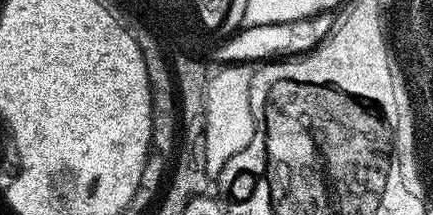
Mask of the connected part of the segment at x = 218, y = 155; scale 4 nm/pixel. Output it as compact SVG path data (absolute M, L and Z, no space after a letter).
M249 62L244 63L230 63L228 66L218 67L218 72L215 71L208 77L208 88L206 90L206 104L205 104L205 135L206 140L206 174L210 178L216 178L223 170L223 166L227 166L227 162L231 162L231 158L235 158L235 154L239 154L239 150L243 150L251 142L251 138L255 134L255 122L251 114L251 78L255 71L254 65Z

